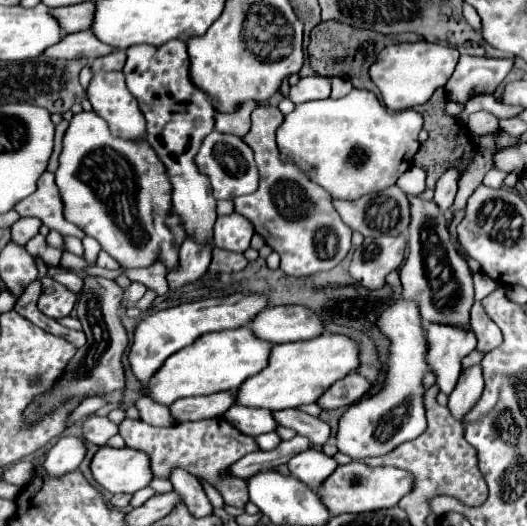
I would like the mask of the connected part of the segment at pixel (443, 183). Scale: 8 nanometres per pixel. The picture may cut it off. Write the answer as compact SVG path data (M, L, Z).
M447 170L437 180L433 202L437 202L437 206L441 210L447 210L453 204L453 198L455 198L455 192L457 192L457 180L459 180L459 172L457 170Z

